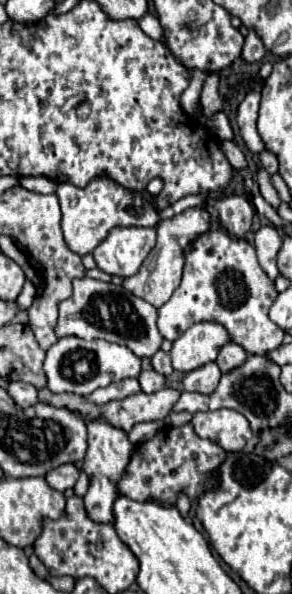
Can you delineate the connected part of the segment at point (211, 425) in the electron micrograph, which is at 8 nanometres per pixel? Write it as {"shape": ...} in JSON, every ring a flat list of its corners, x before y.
{"shape":[[229,408,215,412,195,412,191,424,195,426,197,436,219,444,227,452,243,450,247,440,253,436,247,418]]}

